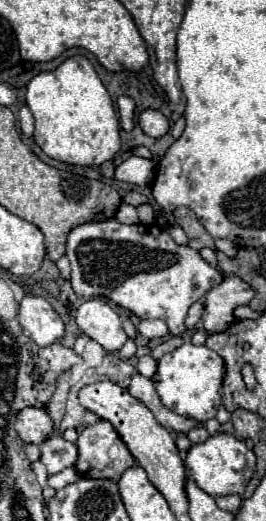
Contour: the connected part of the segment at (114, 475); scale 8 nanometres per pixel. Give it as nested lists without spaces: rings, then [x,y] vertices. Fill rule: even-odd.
[[[106,420],[84,428],[76,440],[76,446],[76,468],[84,478],[108,478],[118,482],[122,472],[136,464],[126,444]]]

